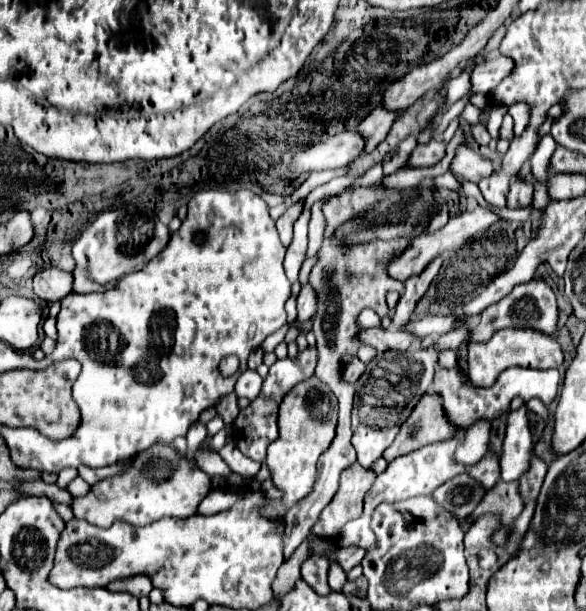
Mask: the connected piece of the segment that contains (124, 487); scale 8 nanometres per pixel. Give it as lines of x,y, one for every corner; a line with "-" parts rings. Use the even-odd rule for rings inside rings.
155,445
145,459
137,459
133,467
117,477
93,485
85,497
75,497
73,511
81,519
97,527
109,527
113,521
127,521
135,527
145,527
161,517
191,517
199,503
211,491
211,481
193,461
187,461
173,445
-
155,459
155,465
151,461

